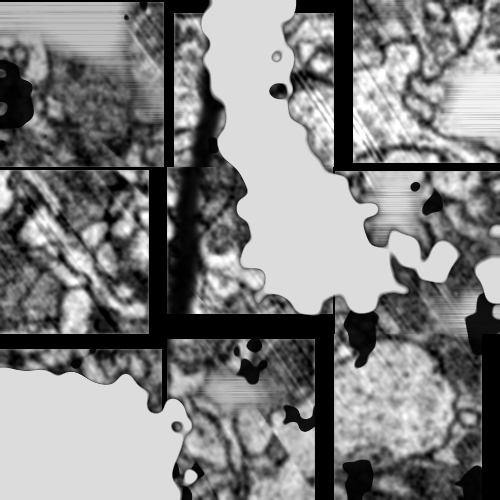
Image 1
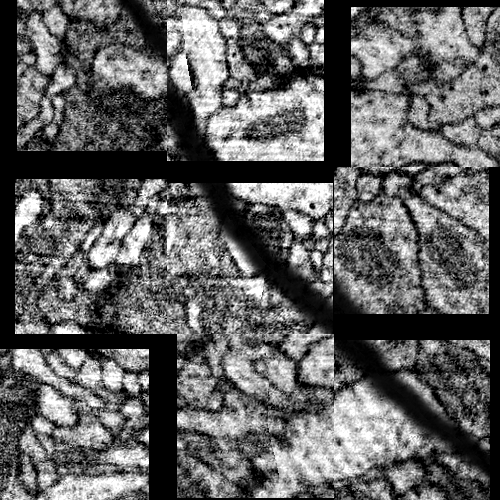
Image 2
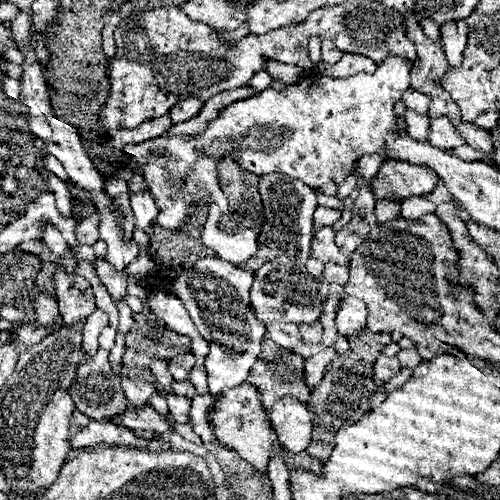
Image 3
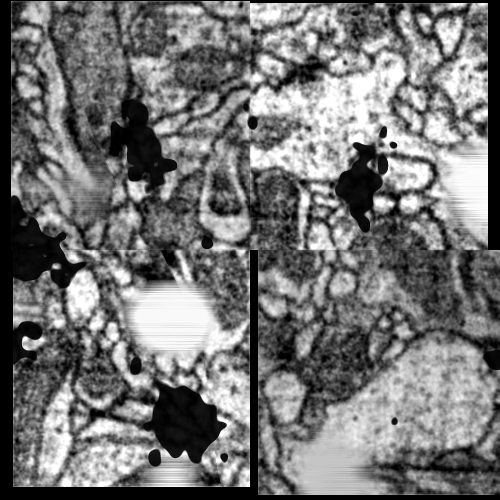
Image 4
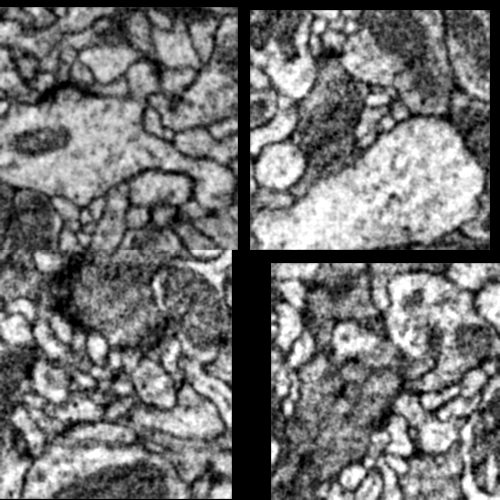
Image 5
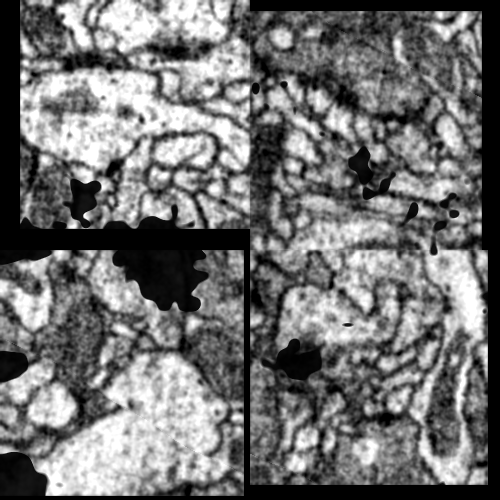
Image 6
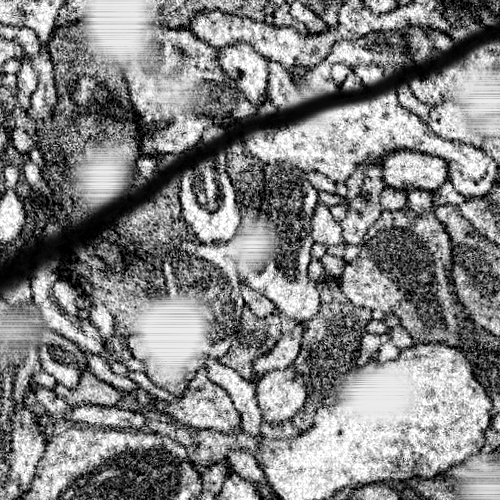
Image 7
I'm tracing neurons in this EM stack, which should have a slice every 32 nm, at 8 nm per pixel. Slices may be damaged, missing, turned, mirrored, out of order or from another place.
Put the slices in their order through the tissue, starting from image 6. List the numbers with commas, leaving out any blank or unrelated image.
6, 2, 5, 7, 1, 4, 3

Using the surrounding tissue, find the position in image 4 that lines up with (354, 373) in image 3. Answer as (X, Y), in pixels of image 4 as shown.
(345, 346)

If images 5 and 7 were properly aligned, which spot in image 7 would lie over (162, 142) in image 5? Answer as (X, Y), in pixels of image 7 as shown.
(416, 119)

